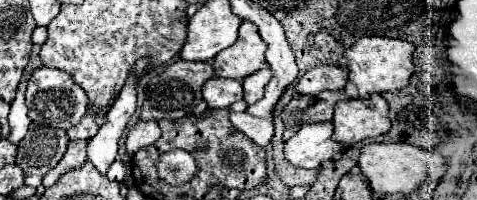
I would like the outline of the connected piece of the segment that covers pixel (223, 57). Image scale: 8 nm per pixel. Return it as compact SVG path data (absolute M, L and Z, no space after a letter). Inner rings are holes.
M244 20L240 26L238 40L230 48L220 52L214 58L212 66L218 78L242 80L254 74L256 70L264 68L266 64L264 54L266 54L266 42L258 36L258 28L254 28L254 24Z

